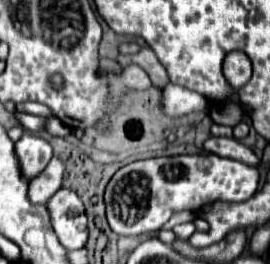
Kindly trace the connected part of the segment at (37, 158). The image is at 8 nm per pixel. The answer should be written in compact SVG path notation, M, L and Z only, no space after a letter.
M24 133L22 139L16 143L16 157L20 157L20 165L24 167L24 175L28 181L36 177L36 173L44 171L44 165L52 159L52 147L42 137Z

